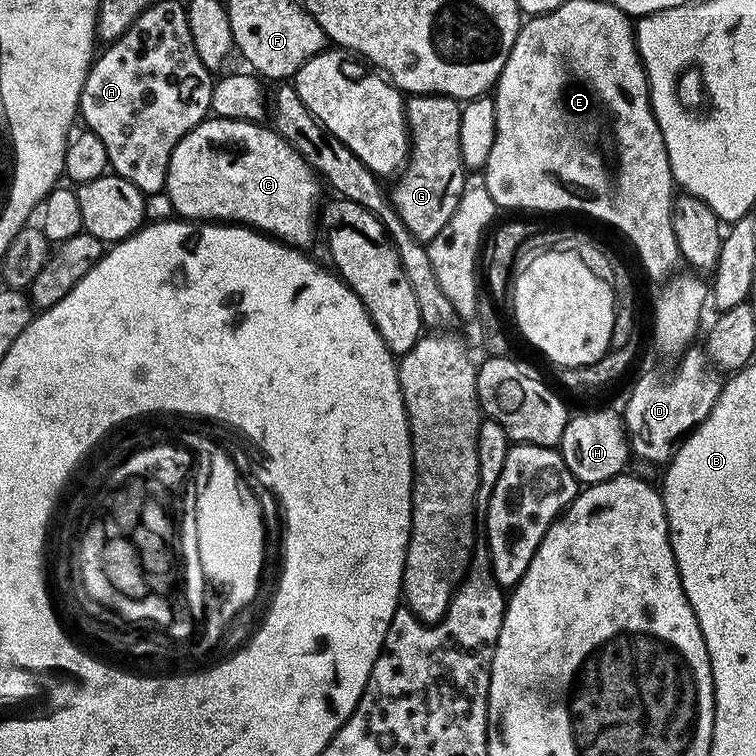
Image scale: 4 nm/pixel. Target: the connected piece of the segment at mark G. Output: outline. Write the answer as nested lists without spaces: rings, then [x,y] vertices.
[[[409,95],[404,105],[406,132],[416,153],[400,176],[390,199],[406,230],[421,242],[429,242],[447,224],[464,192],[466,169],[460,157],[461,101],[446,95]]]

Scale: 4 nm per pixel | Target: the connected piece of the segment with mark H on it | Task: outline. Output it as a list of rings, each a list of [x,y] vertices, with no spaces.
[[[596,408],[593,412],[569,415],[568,425],[558,445],[560,457],[566,462],[570,474],[581,485],[601,484],[621,475],[628,464],[630,445],[623,415],[612,408]]]

